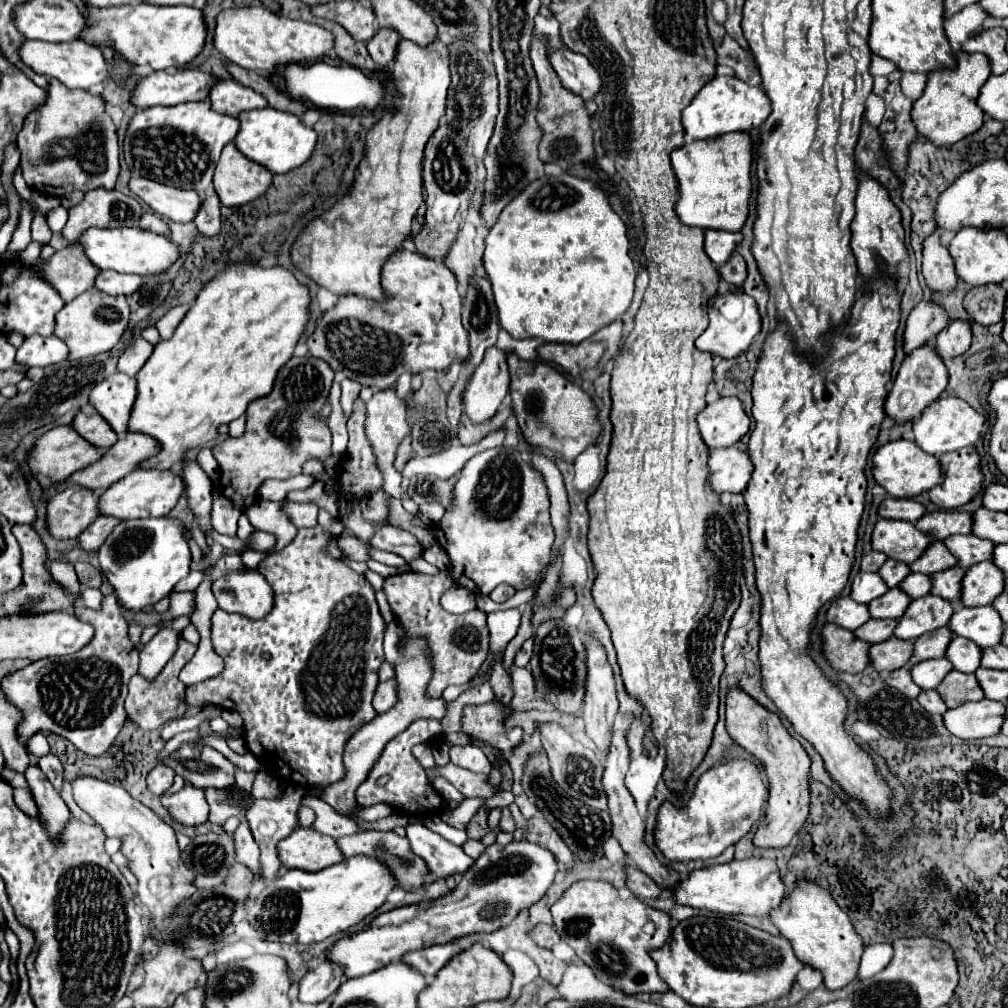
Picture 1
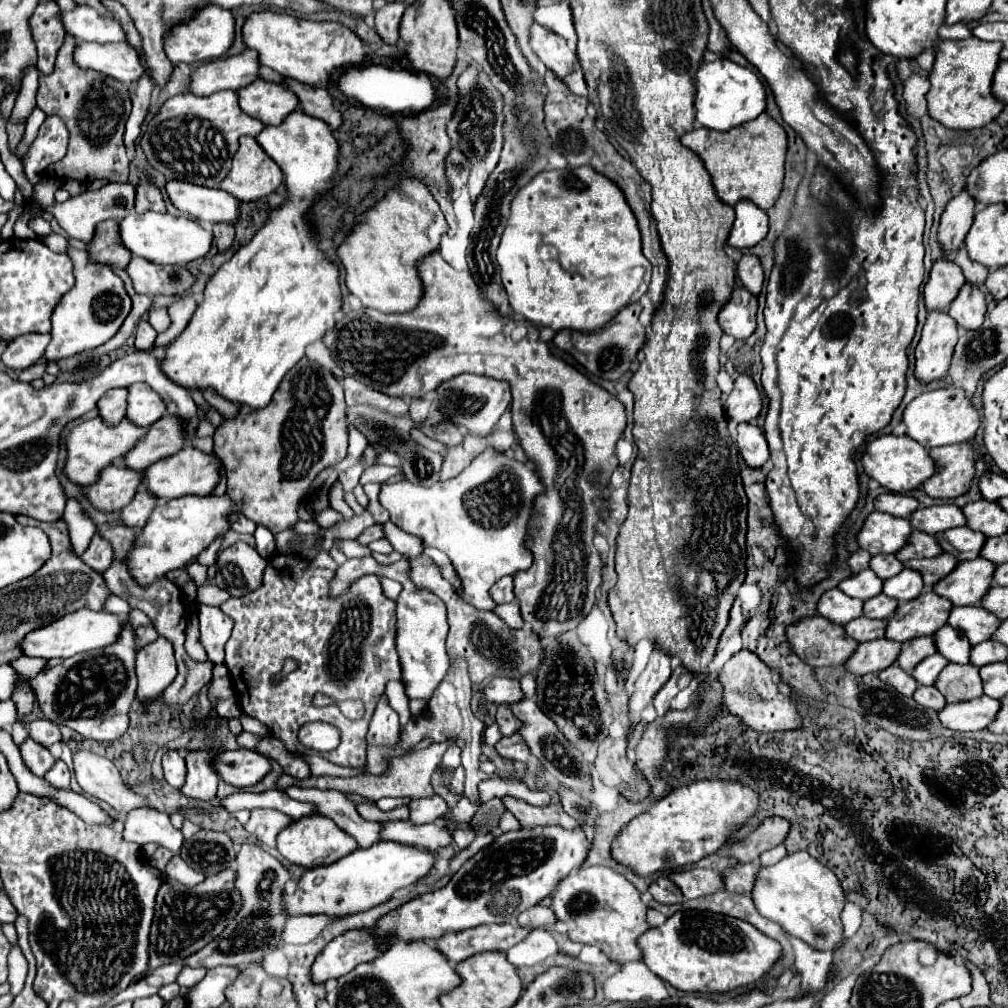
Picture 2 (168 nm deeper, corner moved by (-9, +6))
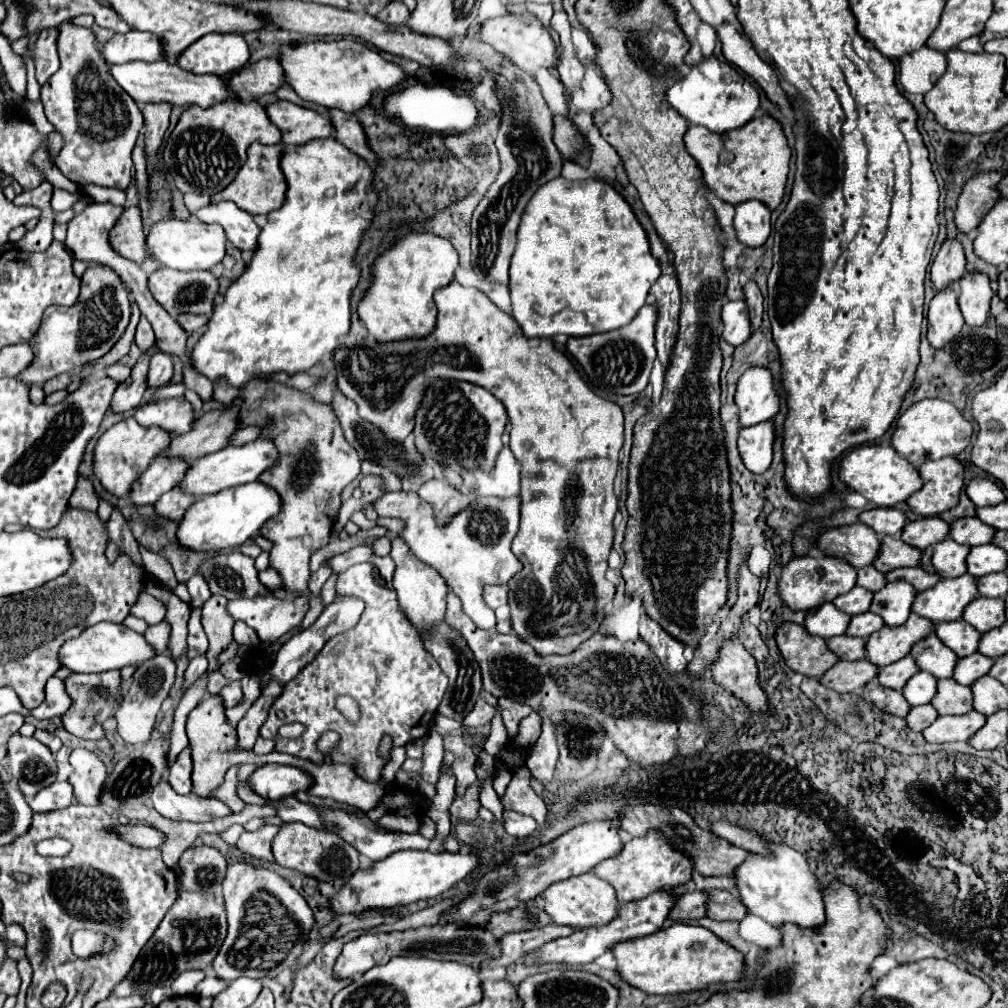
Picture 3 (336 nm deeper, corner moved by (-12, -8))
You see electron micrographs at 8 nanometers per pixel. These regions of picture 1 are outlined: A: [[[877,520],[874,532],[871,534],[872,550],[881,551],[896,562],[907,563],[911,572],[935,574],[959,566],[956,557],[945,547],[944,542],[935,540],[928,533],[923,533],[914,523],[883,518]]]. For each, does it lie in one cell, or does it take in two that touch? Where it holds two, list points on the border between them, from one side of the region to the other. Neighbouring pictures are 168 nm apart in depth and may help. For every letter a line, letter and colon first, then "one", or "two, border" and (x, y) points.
A: two, border (935, 540), (922, 553), (909, 565)

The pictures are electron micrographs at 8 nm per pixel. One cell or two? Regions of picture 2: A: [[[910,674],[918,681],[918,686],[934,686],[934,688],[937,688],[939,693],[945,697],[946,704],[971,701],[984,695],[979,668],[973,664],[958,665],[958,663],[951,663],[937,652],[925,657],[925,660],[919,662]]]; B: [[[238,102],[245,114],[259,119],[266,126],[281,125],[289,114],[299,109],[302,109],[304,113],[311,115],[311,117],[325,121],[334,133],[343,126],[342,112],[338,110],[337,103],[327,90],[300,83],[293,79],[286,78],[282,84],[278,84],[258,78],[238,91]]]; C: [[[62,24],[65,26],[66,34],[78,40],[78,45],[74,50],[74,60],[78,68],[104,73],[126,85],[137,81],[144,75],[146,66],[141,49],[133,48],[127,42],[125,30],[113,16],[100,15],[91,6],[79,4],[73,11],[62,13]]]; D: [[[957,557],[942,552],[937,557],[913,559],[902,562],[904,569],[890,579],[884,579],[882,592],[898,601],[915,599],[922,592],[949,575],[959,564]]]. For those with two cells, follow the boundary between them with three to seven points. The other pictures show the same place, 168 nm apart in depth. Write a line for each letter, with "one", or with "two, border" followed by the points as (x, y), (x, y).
A: two, border (950, 662), (938, 674), (934, 680), (934, 685)
B: two, border (283, 82), (298, 98), (300, 108)
C: two, border (126, 41), (106, 43), (97, 41), (78, 42)
D: two, border (904, 568), (914, 569), (921, 575), (925, 590)

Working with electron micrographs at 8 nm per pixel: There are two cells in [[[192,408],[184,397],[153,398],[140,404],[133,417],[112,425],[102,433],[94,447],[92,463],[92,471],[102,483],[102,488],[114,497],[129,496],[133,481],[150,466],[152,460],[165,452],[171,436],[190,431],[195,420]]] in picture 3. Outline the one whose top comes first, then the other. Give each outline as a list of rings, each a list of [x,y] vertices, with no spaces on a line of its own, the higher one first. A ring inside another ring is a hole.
[[[184,397],[153,398],[134,411],[141,427],[159,428],[171,436],[190,431],[195,420],[193,406]]]
[[[128,417],[112,425],[98,439],[93,451],[92,471],[109,495],[127,497],[133,481],[150,466],[152,460],[165,452],[170,440],[171,435],[166,431],[155,427],[141,427],[136,419]]]

